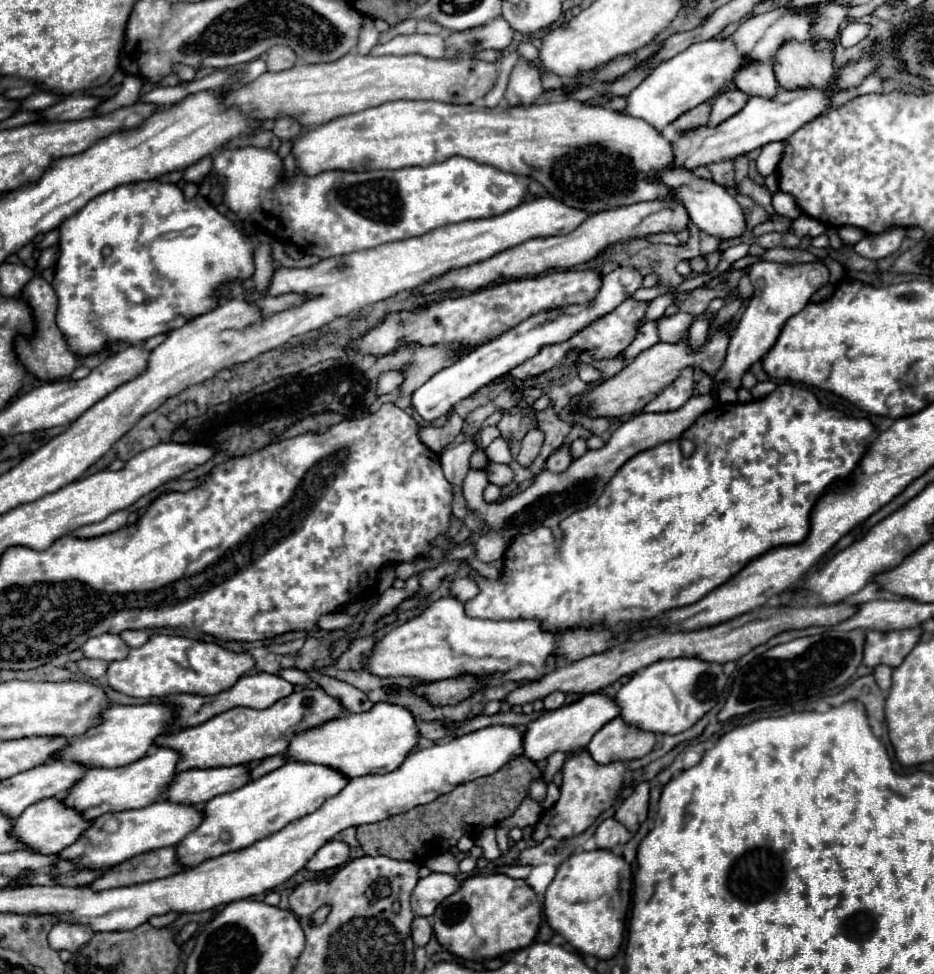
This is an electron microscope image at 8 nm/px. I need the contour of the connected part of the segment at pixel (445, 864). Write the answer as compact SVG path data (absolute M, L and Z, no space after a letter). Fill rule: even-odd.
M442 852L438 856L430 856L424 862L426 868L430 868L432 872L446 872L446 874L458 874L458 860L452 852Z

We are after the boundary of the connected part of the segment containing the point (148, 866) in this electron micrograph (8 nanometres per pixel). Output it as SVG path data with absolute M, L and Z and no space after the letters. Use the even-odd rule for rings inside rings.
M158 848L158 850L138 854L122 864L116 864L114 868L106 870L102 876L98 876L98 880L94 880L94 884L86 884L80 888L100 892L100 890L108 890L108 888L132 886L132 884L166 878L172 874L178 874L180 870L184 870L184 868L176 862L174 848Z

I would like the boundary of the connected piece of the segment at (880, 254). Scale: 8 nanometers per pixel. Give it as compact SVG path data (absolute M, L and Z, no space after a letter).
M892 228L886 230L884 234L878 236L864 236L854 250L860 252L864 258L872 258L872 260L880 260L886 258L890 254L894 254L900 248L900 242L904 240L906 230L904 228Z

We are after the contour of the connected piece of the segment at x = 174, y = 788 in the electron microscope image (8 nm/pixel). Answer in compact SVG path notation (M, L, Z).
M228 766L228 768L208 768L208 770L186 770L174 776L166 800L178 800L178 804L202 806L214 796L232 792L250 782L246 766Z

